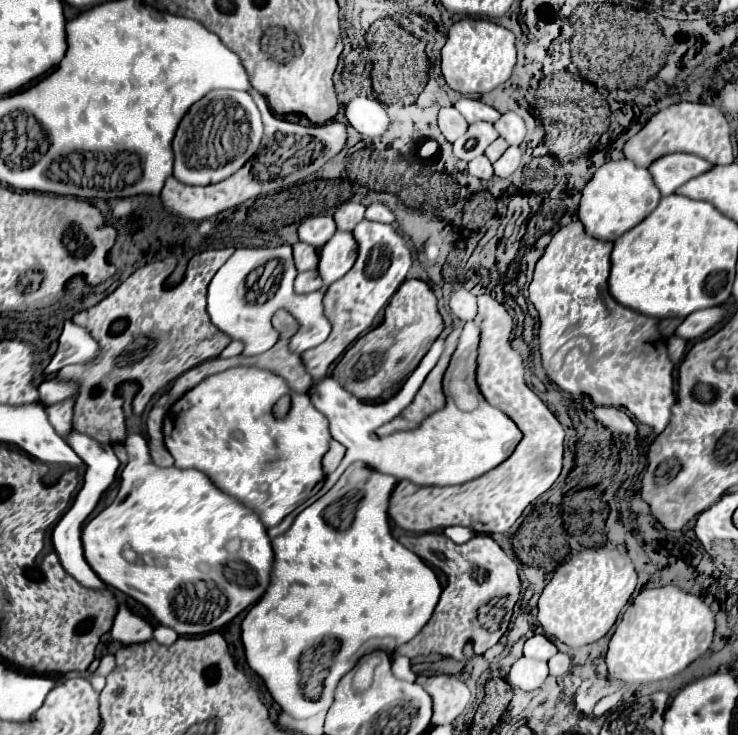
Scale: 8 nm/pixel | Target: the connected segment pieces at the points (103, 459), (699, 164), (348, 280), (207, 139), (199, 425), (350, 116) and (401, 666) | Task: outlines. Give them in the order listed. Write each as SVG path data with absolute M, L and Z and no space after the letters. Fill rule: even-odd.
M71 430L71 434L67 436L67 444L75 450L75 454L85 462L85 474L83 474L83 486L81 490L75 494L71 506L65 510L65 514L57 520L57 524L51 530L51 542L53 542L53 550L59 556L59 562L63 566L63 570L67 574L71 574L81 586L91 588L91 590L107 590L107 584L99 580L99 576L95 572L91 572L89 564L83 558L83 546L81 546L81 526L87 522L87 518L91 516L91 512L95 510L99 498L105 494L105 490L113 484L117 472L119 472L119 460L113 454L113 450L109 446L99 444L97 440L79 434L75 430Z
M665 154L663 158L657 158L657 162L651 162L649 172L661 196L667 196L673 194L685 182L689 182L691 178L711 168L713 164L695 154Z
M363 220L359 226L355 226L353 236L359 244L357 262L345 274L345 284L331 284L323 298L323 306L327 310L325 316L333 324L333 332L321 346L301 352L301 362L313 378L327 376L329 366L349 348L349 344L353 344L355 338L371 328L373 318L381 308L387 306L389 298L397 292L407 270L411 268L411 250L405 238L391 224Z
M213 90L195 102L179 122L173 138L173 176L183 184L215 184L225 180L257 152L261 136L261 112L257 110L249 92Z
M235 366L213 376L207 376L189 392L185 392L167 412L163 420L163 444L173 456L177 468L193 468L211 478L211 482L225 490L225 494L239 500L249 510L255 510L265 528L277 526L289 512L303 504L317 482L325 478L321 458L331 442L329 422L311 404L307 394L289 390L285 380L269 370L255 366ZM283 396L291 396L291 408L285 418L273 416L273 404ZM273 436L291 436L291 442L275 442Z
M357 96L345 104L345 118L359 134L381 136L389 126L389 116L385 106L373 98Z
M393 656L393 674L399 680L415 682L415 674L411 670L411 664L409 664L409 658L407 656Z

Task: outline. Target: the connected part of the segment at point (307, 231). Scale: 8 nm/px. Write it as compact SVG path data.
M309 216L299 226L299 240L321 248L335 230L335 220L331 216Z

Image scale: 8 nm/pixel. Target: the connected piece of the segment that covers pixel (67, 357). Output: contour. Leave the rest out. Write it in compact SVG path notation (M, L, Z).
M67 320L63 334L59 338L59 348L57 348L55 356L51 358L49 366L43 370L43 374L53 376L63 366L87 364L87 362L95 360L97 354L99 354L99 344L95 344L95 338L89 334L89 330L75 324L73 320Z

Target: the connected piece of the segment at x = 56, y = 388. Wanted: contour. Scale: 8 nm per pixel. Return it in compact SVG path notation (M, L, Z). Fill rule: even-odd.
M49 378L39 386L39 396L41 396L41 402L45 404L57 404L65 398L75 398L75 394L77 394L75 382L61 382L61 380Z

